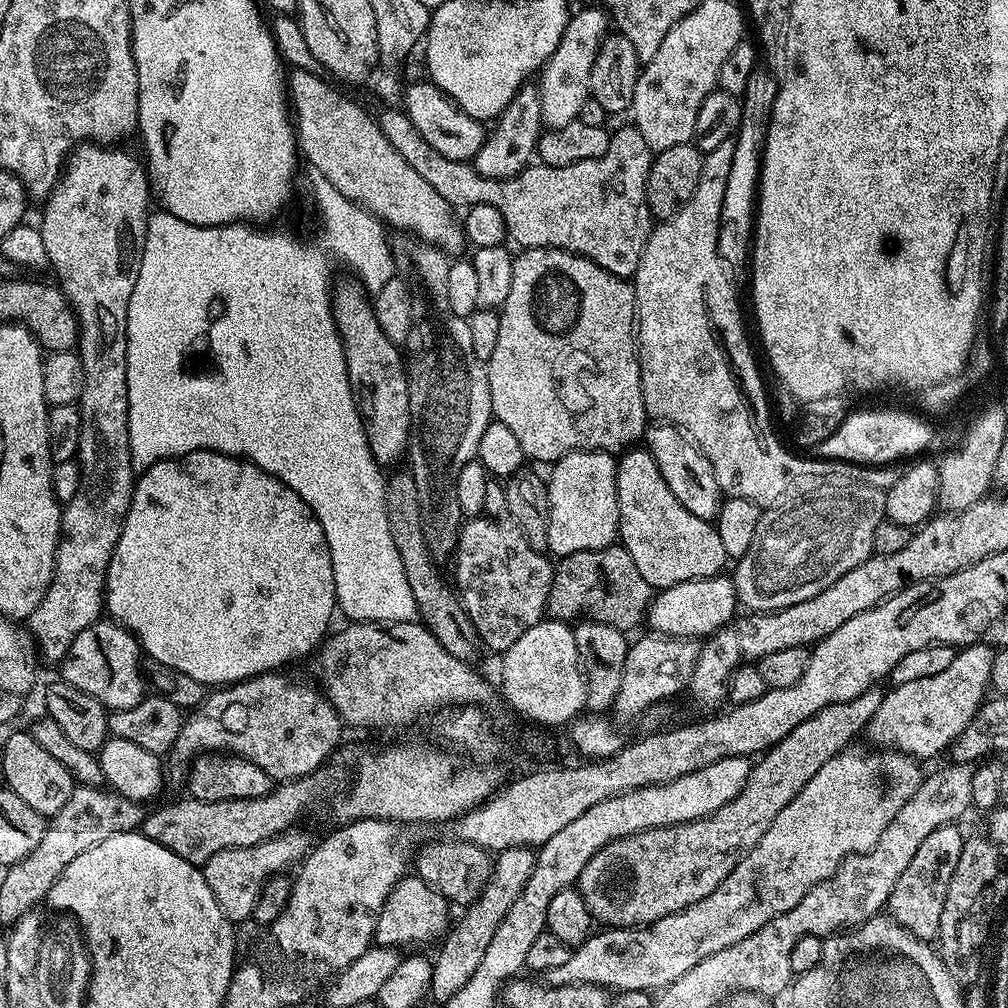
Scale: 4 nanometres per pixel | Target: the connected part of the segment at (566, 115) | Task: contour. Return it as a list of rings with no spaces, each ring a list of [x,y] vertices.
[[[603,7],[584,8],[580,13],[569,15],[568,25],[562,34],[562,42],[558,42],[558,50],[549,58],[538,76],[538,87],[540,90],[540,101],[542,102],[542,118],[544,128],[561,128],[578,119],[582,110],[582,102],[590,98],[588,87],[590,86],[590,70],[594,66],[594,58],[600,49],[600,43],[610,32],[610,16]]]

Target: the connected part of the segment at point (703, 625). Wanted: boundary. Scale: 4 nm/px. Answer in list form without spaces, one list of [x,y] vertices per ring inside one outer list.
[[[721,574],[682,582],[657,591],[646,620],[647,623],[652,623],[651,631],[662,636],[707,638],[724,625],[733,623],[737,615],[736,608],[738,609],[736,587],[727,575]]]

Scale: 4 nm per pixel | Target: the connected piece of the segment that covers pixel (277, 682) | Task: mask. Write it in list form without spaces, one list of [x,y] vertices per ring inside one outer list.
[[[263,672],[239,684],[209,691],[204,701],[185,715],[171,759],[188,766],[201,754],[241,756],[264,768],[276,782],[299,780],[325,767],[330,760],[328,755],[337,751],[340,715],[319,687],[311,688],[300,680],[280,675],[284,674]]]

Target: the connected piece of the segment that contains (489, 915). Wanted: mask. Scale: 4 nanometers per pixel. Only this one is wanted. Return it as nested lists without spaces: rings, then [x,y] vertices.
[[[507,848],[495,853],[492,861],[492,873],[484,883],[480,896],[463,909],[460,921],[449,927],[442,943],[440,953],[434,956],[432,965],[431,999],[437,1002],[449,1000],[470,978],[474,978],[474,970],[482,966],[482,954],[486,954],[486,946],[490,946],[490,938],[494,938],[494,930],[502,922],[502,918],[514,906],[518,894],[522,894],[522,886],[530,882],[530,874],[534,874],[536,852],[531,848]]]

